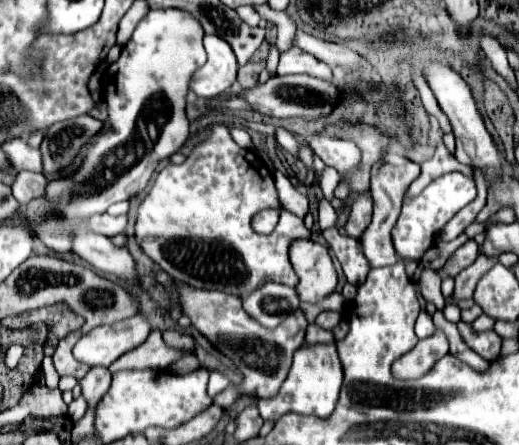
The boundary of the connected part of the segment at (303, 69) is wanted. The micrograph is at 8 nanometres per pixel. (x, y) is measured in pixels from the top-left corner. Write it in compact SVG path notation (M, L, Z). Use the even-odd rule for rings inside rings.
M293 47L281 55L279 75L287 75L287 73L305 73L305 75L321 77L325 81L333 81L333 71L329 65L317 61L313 55L305 53L303 49L297 49L297 47Z

